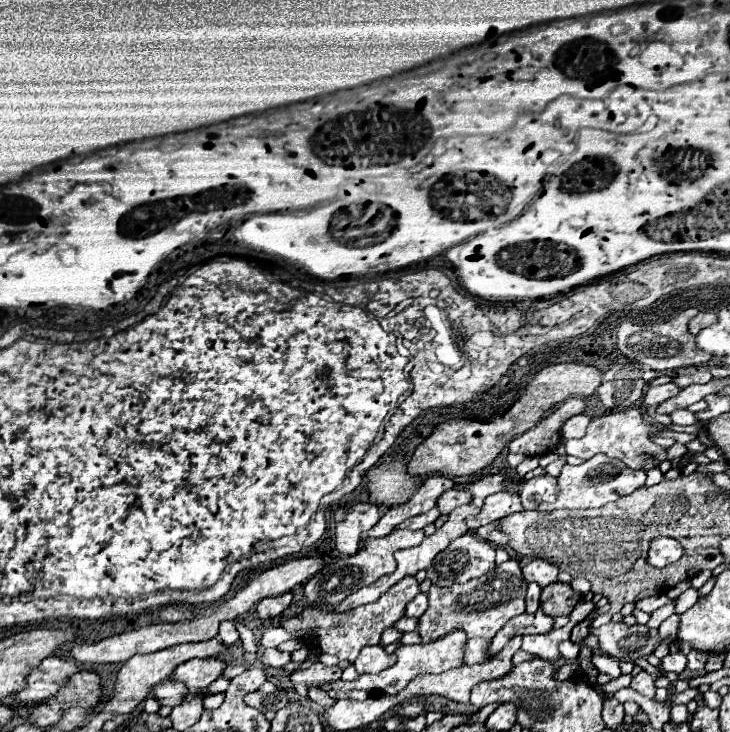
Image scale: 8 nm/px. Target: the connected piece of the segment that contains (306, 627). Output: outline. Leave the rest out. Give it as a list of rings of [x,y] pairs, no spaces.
[[[414,576],[402,578],[398,584],[394,584],[388,592],[384,592],[376,602],[366,604],[366,606],[356,606],[346,612],[336,612],[334,608],[324,608],[324,606],[308,606],[300,610],[298,614],[292,614],[280,626],[292,634],[296,634],[300,640],[304,640],[308,646],[318,648],[324,654],[334,654],[340,660],[354,662],[358,652],[364,646],[378,646],[380,636],[386,628],[394,626],[406,612],[406,604],[420,592],[418,580]]]

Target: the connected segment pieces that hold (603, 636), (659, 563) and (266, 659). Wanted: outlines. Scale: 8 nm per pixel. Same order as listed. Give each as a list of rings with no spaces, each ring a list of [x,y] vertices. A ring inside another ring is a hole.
[[[610,622],[590,630],[598,638],[598,650],[616,660],[638,660],[650,656],[658,644],[658,630],[648,626],[626,626],[624,622]]]
[[[660,536],[660,538],[652,540],[652,544],[650,544],[648,564],[656,566],[656,568],[664,568],[666,564],[680,560],[682,554],[684,554],[684,548],[680,546],[680,542],[676,542],[674,538]]]
[[[277,648],[266,649],[261,657],[261,662],[265,667],[280,668],[290,661],[290,654],[281,652]]]

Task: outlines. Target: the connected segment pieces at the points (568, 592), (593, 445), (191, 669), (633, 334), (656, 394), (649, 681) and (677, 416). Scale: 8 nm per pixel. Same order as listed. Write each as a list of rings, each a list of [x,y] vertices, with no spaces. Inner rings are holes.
[[[550,584],[548,588],[542,590],[542,604],[540,608],[548,614],[548,616],[568,616],[574,606],[582,600],[582,594],[574,592],[570,588],[570,584]]]
[[[628,408],[628,410],[620,410],[620,412],[610,412],[604,416],[594,418],[588,428],[586,434],[578,440],[568,440],[566,442],[566,452],[570,456],[576,456],[580,460],[590,460],[596,454],[604,454],[608,458],[618,458],[622,464],[626,464],[632,470],[650,470],[650,468],[658,468],[662,462],[667,460],[666,449],[654,444],[648,436],[648,426],[642,420],[642,414],[638,408]]]
[[[194,658],[174,670],[174,680],[184,682],[188,688],[192,688],[192,692],[198,692],[222,676],[224,668],[226,664],[218,658]]]
[[[688,308],[688,310],[680,312],[676,318],[668,320],[668,322],[650,324],[650,326],[622,322],[620,330],[618,330],[618,348],[630,360],[638,360],[640,364],[644,364],[644,366],[648,366],[652,370],[660,370],[660,372],[670,372],[670,370],[684,368],[684,366],[704,364],[704,362],[708,362],[712,358],[712,354],[702,352],[696,346],[694,336],[688,332],[688,322],[696,314],[698,314],[696,308]]]
[[[668,382],[668,384],[662,384],[662,386],[650,386],[642,400],[644,400],[646,406],[658,406],[658,404],[666,402],[668,398],[676,396],[676,392],[680,392],[680,388],[674,382]]]
[[[638,672],[632,678],[632,688],[640,694],[644,694],[646,698],[654,698],[656,694],[656,686],[654,686],[654,678],[648,672]]]
[[[682,408],[682,410],[676,410],[672,414],[668,414],[672,424],[680,424],[680,426],[690,426],[690,424],[696,424],[696,414],[690,412],[688,408]]]

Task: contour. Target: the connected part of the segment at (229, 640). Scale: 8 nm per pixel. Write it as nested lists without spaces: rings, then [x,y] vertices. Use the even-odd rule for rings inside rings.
[[[222,622],[222,624],[220,624],[220,634],[218,634],[218,638],[220,638],[224,644],[232,646],[232,644],[238,640],[238,630],[236,630],[234,622]]]

